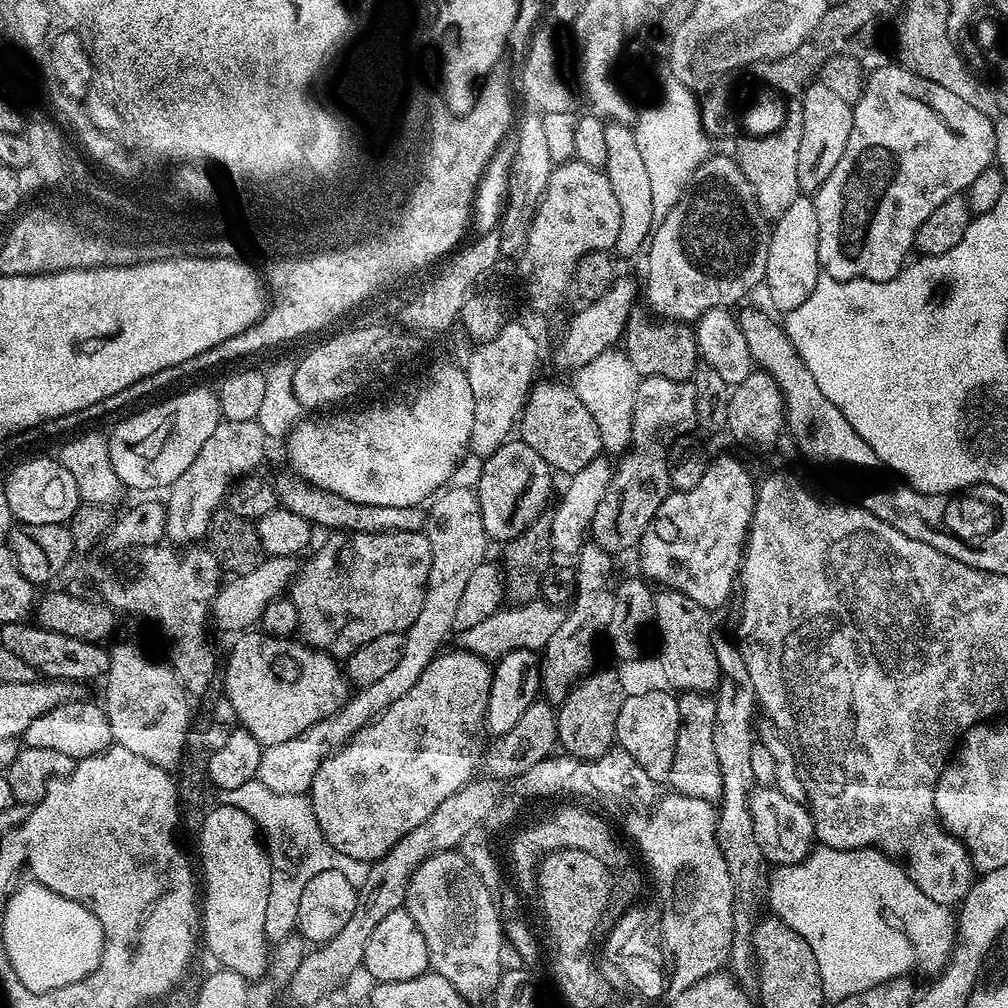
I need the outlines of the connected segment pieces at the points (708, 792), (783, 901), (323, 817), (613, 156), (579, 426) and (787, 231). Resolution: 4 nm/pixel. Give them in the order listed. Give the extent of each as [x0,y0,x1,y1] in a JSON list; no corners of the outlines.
[[667,692,724,802],[768,846,956,1002],[310,650,486,862],[604,123,655,256],[518,382,601,474],[764,194,822,314]]

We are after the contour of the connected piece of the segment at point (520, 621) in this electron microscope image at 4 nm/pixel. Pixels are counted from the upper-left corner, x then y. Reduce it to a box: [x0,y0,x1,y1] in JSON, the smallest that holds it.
[459,598,565,660]

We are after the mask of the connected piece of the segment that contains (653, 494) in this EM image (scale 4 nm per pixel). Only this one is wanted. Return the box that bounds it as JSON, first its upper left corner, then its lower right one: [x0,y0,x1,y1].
[590,377,697,554]

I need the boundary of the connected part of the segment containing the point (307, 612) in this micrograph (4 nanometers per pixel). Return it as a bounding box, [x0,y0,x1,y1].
[290,532,430,658]

